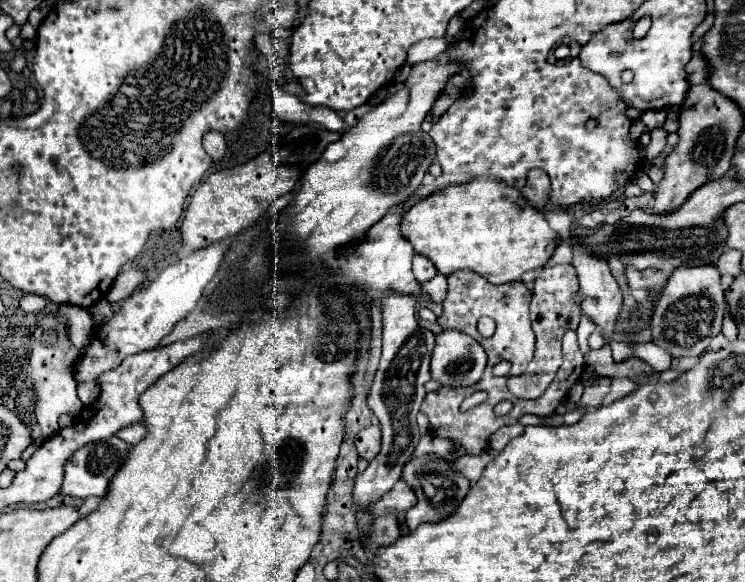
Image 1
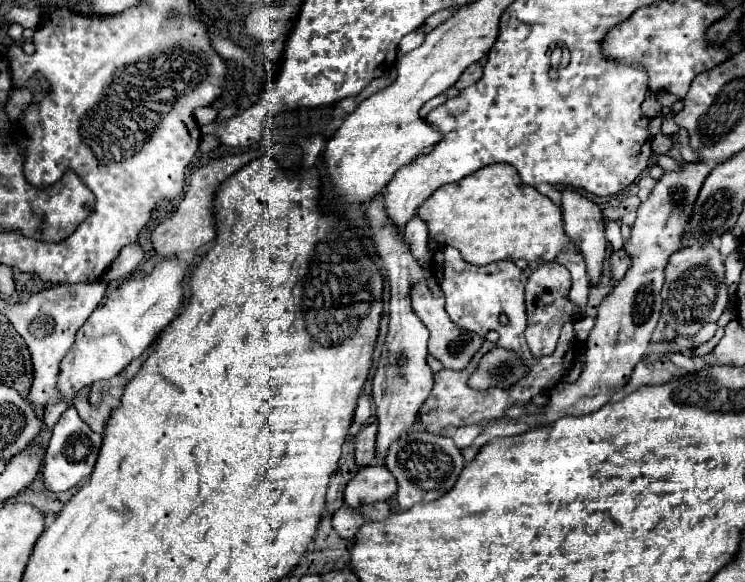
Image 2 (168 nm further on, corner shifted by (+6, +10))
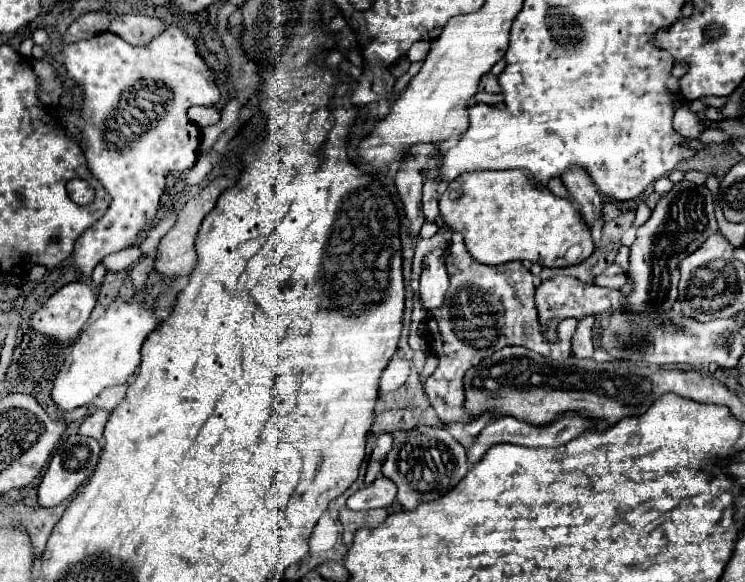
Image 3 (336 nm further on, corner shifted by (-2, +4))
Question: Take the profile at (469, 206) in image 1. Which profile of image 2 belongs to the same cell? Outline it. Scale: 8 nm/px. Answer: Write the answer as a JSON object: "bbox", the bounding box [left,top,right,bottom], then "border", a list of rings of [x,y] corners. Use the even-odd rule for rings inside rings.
{"bbox":[416,164,590,314],"border":[[[492,164],[484,170],[478,170],[476,174],[470,174],[468,178],[462,178],[460,182],[454,182],[452,186],[442,186],[428,198],[428,202],[420,204],[416,210],[416,216],[420,216],[428,224],[428,234],[436,242],[438,248],[452,246],[456,248],[470,264],[486,266],[500,260],[526,260],[526,262],[558,262],[568,266],[572,272],[572,292],[570,300],[580,308],[580,314],[586,312],[588,306],[588,292],[590,282],[584,270],[584,260],[580,254],[576,254],[576,246],[572,246],[572,240],[566,236],[562,228],[562,212],[558,206],[552,204],[548,196],[542,196],[536,188],[526,186],[518,180],[516,170],[512,170],[508,164]]]}

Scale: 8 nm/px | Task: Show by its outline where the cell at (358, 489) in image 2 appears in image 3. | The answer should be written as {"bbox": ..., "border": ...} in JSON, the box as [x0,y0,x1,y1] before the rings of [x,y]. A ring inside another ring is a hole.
{"bbox":[346,476,396,510],"border":[[[378,476],[372,484],[360,488],[358,492],[354,492],[348,500],[346,506],[350,510],[368,510],[368,508],[386,508],[392,504],[392,500],[396,498],[396,484],[392,484],[392,480]]]}

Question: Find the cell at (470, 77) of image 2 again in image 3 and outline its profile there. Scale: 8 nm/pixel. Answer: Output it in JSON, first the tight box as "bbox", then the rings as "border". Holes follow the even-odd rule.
{"bbox":[480,72,500,94],"border":[[[488,72],[488,74],[482,76],[482,80],[480,80],[480,90],[484,90],[484,92],[492,92],[492,94],[500,92],[498,80],[496,80],[496,76],[494,76],[492,72]]]}

